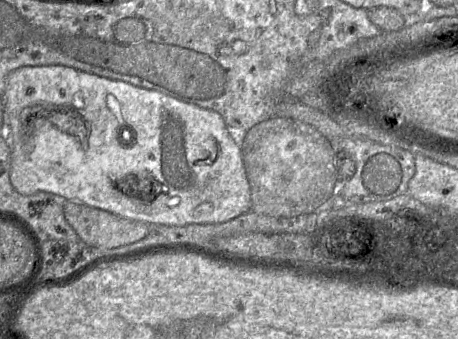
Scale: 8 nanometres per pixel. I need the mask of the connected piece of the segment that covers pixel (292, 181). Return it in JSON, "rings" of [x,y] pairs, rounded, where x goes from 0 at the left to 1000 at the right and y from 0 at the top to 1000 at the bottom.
{"rings":[[[616,345],[581,351],[533,398],[528,466],[548,558],[548,622],[594,640],[686,625],[734,566],[734,448],[683,375]]]}

